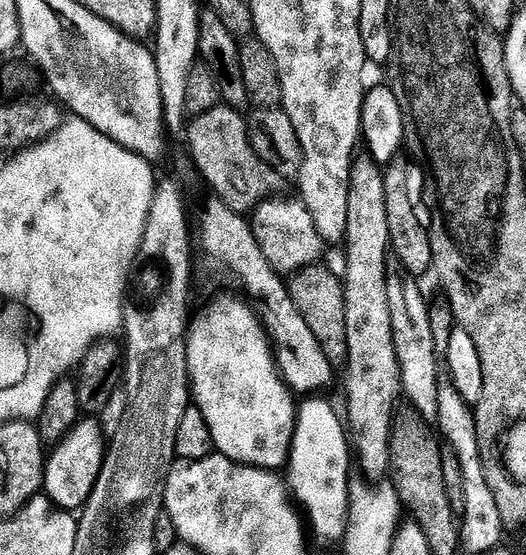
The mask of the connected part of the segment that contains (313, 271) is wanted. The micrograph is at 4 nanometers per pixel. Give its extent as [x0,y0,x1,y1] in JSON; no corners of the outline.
[287,263,348,370]

